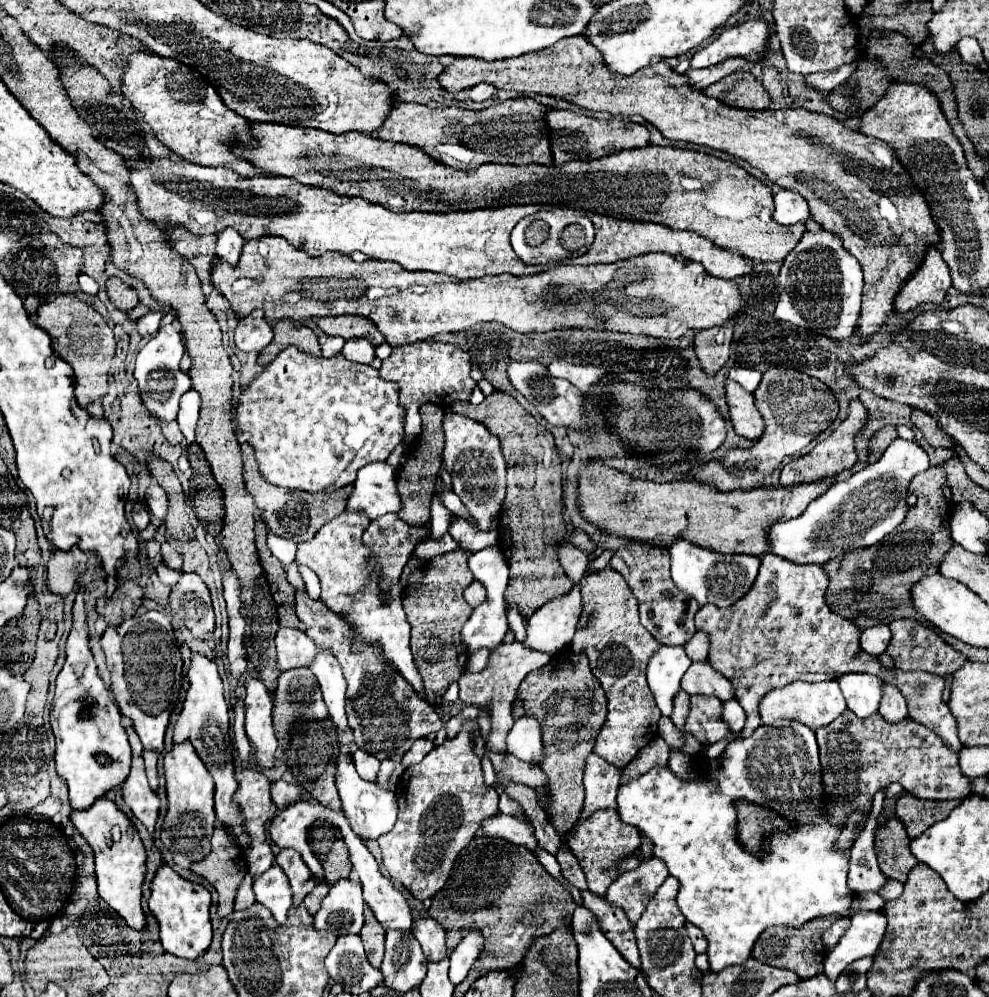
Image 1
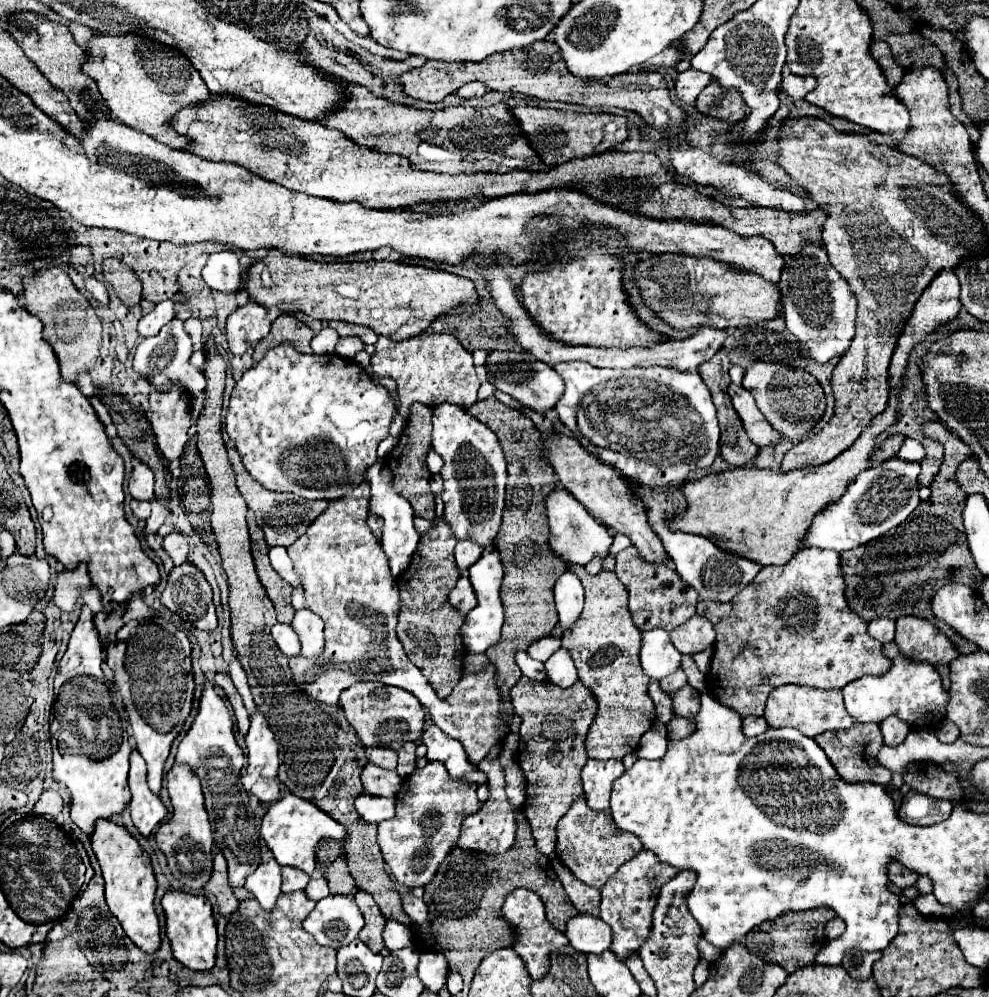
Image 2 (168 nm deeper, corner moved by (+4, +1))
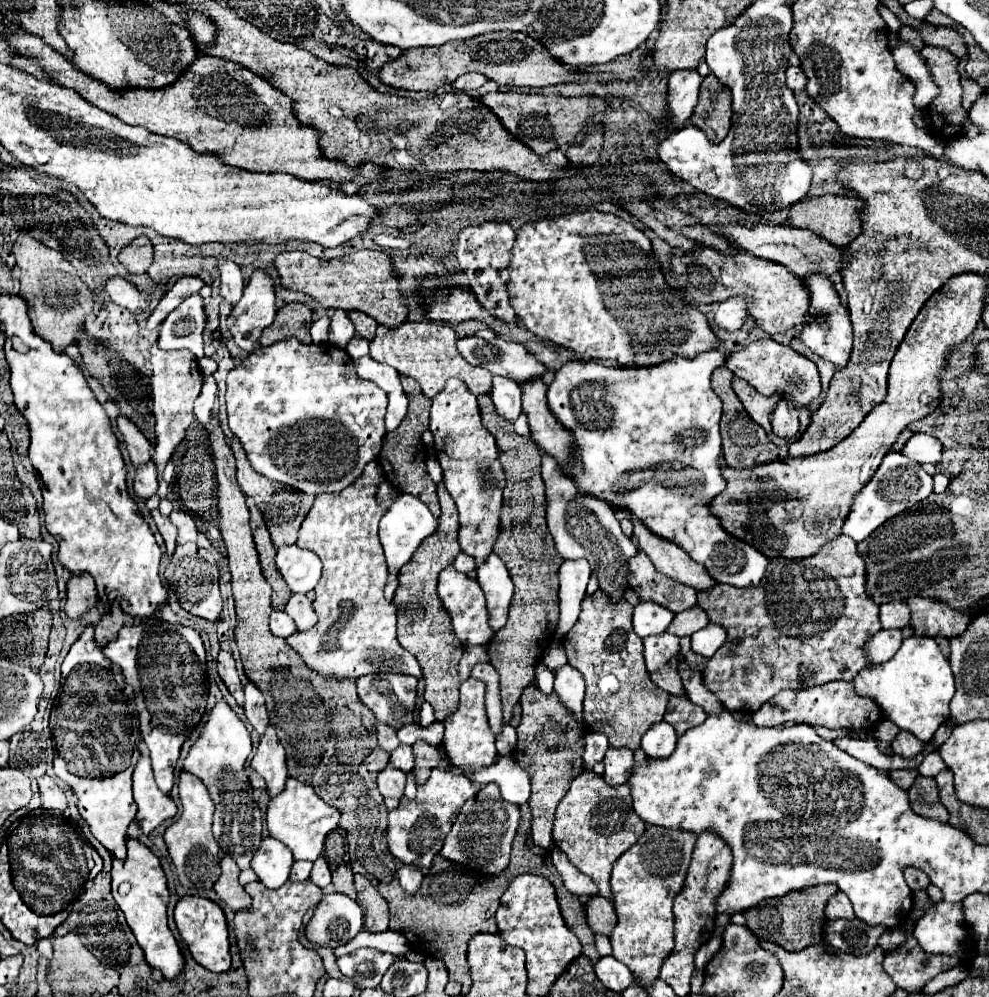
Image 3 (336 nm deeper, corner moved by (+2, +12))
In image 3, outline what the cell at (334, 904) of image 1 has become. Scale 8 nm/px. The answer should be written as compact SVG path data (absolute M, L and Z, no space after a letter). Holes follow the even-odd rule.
M326 893L306 925L306 937L316 945L336 949L356 937L364 923L364 909L344 893Z

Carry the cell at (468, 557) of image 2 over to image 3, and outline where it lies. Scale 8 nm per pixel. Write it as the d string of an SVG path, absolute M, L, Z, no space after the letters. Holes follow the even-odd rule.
M458 553L458 557L454 559L454 567L458 569L458 571L462 571L462 573L470 573L470 571L474 571L474 557L470 557L468 553Z

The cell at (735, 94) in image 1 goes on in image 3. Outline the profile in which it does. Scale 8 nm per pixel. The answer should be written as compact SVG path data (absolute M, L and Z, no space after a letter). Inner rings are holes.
M708 75L700 85L700 99L690 121L702 129L710 141L722 141L730 129L730 119L730 91L714 75Z

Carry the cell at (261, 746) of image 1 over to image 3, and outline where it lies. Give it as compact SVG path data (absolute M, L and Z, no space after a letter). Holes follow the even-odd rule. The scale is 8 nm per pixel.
M270 725L266 727L266 733L260 737L260 743L254 753L254 759L250 761L250 767L266 779L270 797L274 797L284 789L284 783L288 779L286 755L284 755L284 747L278 743L276 731Z

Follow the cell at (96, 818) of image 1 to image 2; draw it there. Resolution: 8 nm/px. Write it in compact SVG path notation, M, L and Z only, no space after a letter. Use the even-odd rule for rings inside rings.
M100 820L100 824L96 826L96 832L92 834L92 850L100 862L102 868L102 876L106 882L106 902L110 912L118 918L118 922L122 924L124 932L130 936L130 940L146 954L152 954L160 948L160 926L158 926L158 916L154 910L154 896L156 896L156 878L154 878L154 870L150 864L150 856L142 850L142 846L138 844L138 840L122 826L116 826L112 820Z

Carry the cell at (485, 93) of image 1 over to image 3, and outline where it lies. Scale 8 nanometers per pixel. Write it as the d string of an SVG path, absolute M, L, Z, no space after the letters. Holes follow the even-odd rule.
M466 73L466 75L462 75L462 77L458 77L454 81L454 89L458 89L458 91L472 91L472 89L482 87L486 81L488 79L484 75L480 75L480 73Z

